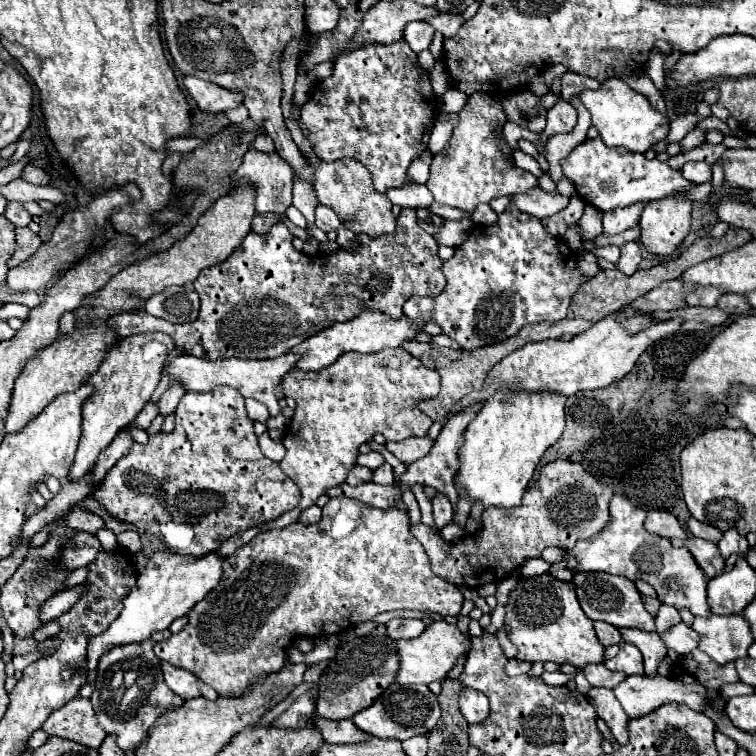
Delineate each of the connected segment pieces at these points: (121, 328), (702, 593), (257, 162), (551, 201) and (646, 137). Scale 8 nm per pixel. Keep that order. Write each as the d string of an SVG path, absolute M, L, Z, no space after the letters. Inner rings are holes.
M402 209L396 233L382 237L358 235L358 241L360 247L356 251L340 249L338 253L330 255L306 257L292 247L292 233L284 223L276 223L264 235L256 235L254 231L250 231L240 243L240 247L226 261L204 269L194 281L194 289L198 291L202 301L200 315L196 321L184 325L172 325L172 323L162 323L162 319L152 317L146 311L132 311L132 313L112 315L112 319L108 319L108 327L112 327L112 331L116 331L118 337L128 337L146 331L162 331L170 335L178 347L186 349L186 353L204 359L218 359L218 357L270 359L290 351L294 345L302 343L304 339L316 335L326 327L332 327L334 323L354 319L362 311L376 311L392 319L400 319L402 305L410 297L414 295L434 297L444 289L446 277L442 273L442 261L438 257L438 243L430 233L426 233L418 225L414 209ZM334 297L356 297L364 305L358 303L342 305L342 301L334 303Z
M614 495L612 501L610 501L610 523L592 539L588 541L578 541L574 545L572 551L568 551L570 559L572 559L572 565L576 571L606 571L606 573L612 573L612 575L624 575L628 577L630 581L636 581L636 579L642 579L646 583L650 583L652 587L656 587L658 591L658 599L666 605L672 605L676 609L682 609L682 607L688 607L694 615L702 615L702 617L708 617L710 615L710 607L706 603L706 575L700 571L700 567L696 567L690 551L686 547L672 547L672 543L664 537L658 537L658 535L652 535L644 529L644 517L646 517L646 511L640 509L640 507L634 507L626 497L622 495Z
M250 149L240 169L232 175L232 187L248 181L256 191L256 213L284 213L292 203L292 169L278 153L260 153Z
M534 187L528 193L512 195L510 203L516 205L520 211L542 219L542 217L550 217L562 211L568 205L568 197L562 197L560 193L546 193L540 187Z
M608 79L600 89L584 89L578 99L592 115L592 125L598 129L602 141L608 147L624 147L628 151L646 153L654 143L668 135L668 121L650 107L648 99L630 89L620 79Z

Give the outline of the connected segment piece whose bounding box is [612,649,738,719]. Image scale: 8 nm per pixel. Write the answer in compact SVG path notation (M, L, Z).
M696 649L690 655L682 657L678 663L674 663L674 671L670 677L632 675L632 677L626 677L612 691L614 691L616 699L620 701L620 705L624 707L626 715L630 719L636 719L636 717L644 717L644 715L652 713L656 707L660 707L664 703L672 703L672 701L674 703L688 703L692 709L702 711L704 703L710 703L712 699L718 697L720 685L732 683L732 681L738 681L738 673L734 669L734 663L720 667L712 659L708 659L708 655L702 655L702 651Z

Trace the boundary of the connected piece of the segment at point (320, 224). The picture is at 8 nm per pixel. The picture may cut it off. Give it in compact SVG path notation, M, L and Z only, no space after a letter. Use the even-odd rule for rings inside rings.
M320 205L320 207L316 209L316 227L318 227L318 229L322 229L322 231L328 233L328 231L336 231L340 225L342 225L340 219L338 219L328 207Z

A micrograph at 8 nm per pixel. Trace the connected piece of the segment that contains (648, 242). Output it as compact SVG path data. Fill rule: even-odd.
M686 191L646 203L640 217L640 243L654 255L668 257L690 231L692 201Z

